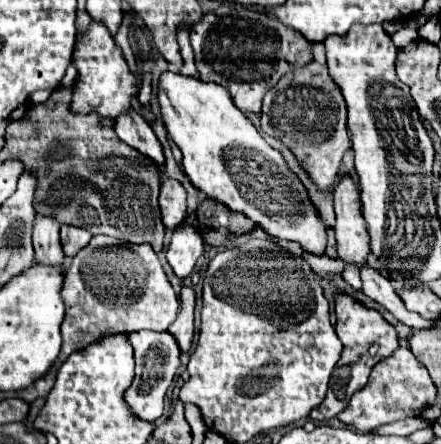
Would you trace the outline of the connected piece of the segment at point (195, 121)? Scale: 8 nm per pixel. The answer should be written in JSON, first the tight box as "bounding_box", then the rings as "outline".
{"bounding_box":[158,71,326,253],"outline":[[[164,71],[158,81],[158,103],[166,133],[180,147],[182,167],[192,185],[232,211],[244,213],[270,235],[298,241],[310,253],[324,253],[326,229],[304,185],[288,169],[284,157],[262,139],[252,121],[236,109],[222,85]]]}

